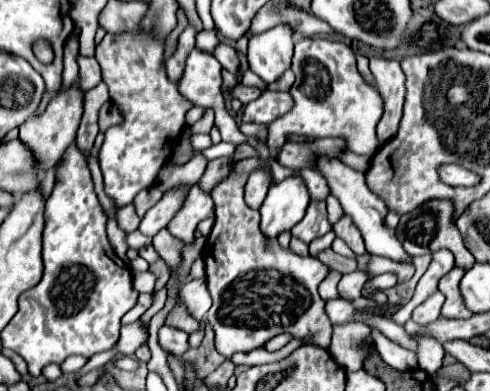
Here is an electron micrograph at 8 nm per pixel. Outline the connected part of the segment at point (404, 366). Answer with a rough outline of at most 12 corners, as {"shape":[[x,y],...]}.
{"shape":[[379,330],[371,336],[385,364],[402,372],[417,368],[417,354]]}

